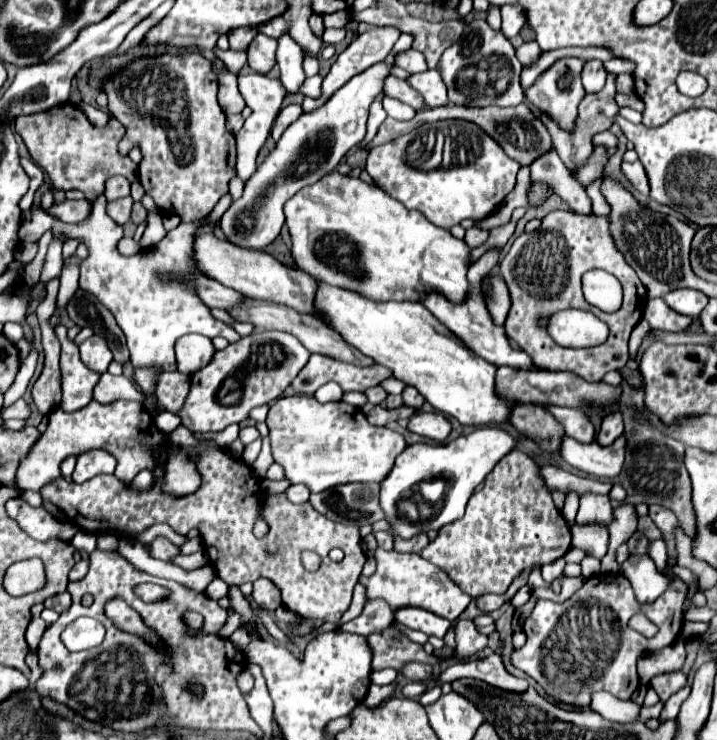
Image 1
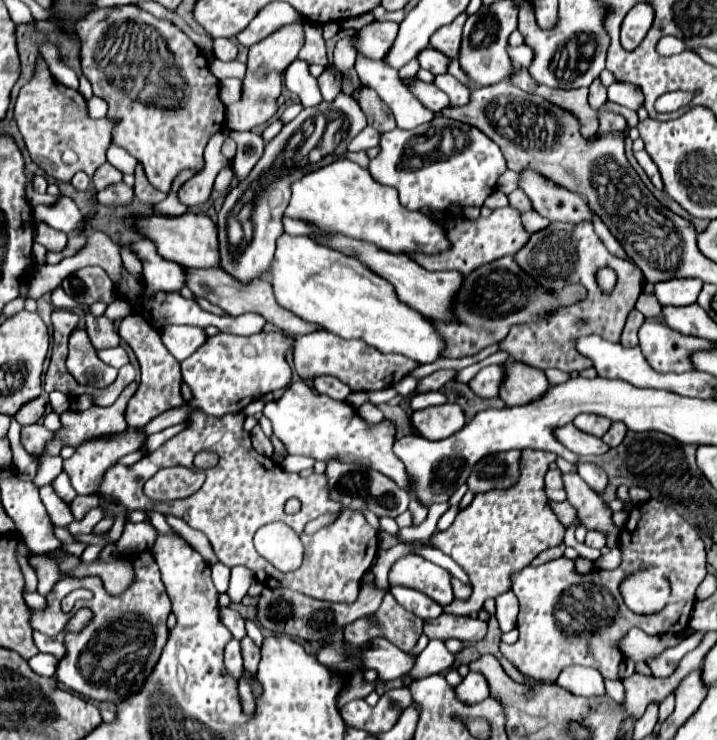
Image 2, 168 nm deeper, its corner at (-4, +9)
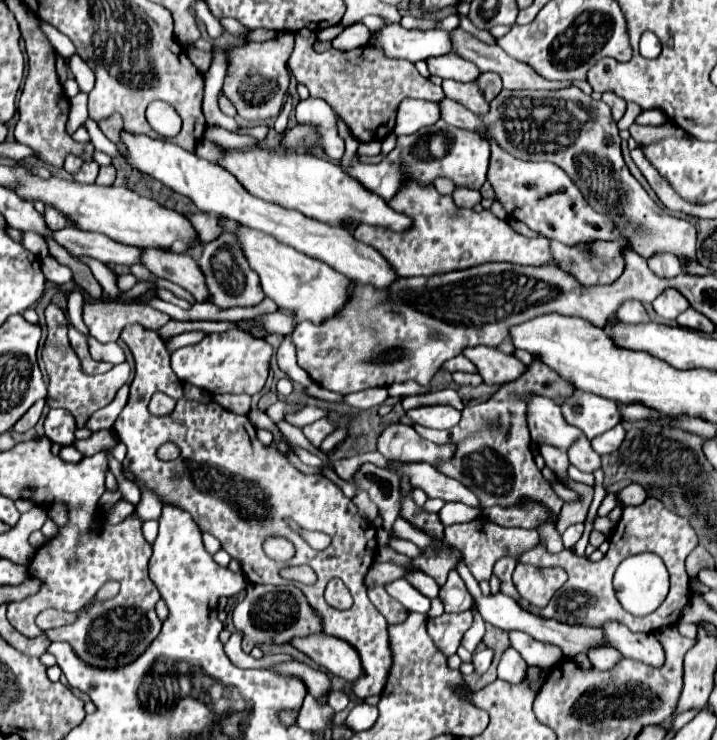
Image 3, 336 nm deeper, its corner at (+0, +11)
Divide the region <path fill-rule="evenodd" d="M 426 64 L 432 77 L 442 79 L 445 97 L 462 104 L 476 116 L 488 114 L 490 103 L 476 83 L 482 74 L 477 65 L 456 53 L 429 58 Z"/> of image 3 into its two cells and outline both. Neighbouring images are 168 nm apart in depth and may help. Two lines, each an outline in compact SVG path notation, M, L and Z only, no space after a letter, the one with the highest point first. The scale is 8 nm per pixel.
M456 53L429 58L426 64L431 76L438 79L476 83L477 78L482 74L477 65Z
M442 79L442 90L445 97L462 104L476 116L488 114L490 103L485 99L484 92L477 83L455 82L455 80Z

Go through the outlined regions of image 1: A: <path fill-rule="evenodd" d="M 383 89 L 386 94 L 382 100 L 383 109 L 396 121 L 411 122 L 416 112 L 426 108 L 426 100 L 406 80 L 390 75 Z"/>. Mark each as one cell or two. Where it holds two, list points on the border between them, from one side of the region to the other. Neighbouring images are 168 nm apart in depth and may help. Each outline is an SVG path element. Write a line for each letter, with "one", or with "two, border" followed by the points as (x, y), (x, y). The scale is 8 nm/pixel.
A: two, border (386, 96), (390, 95), (416, 111)

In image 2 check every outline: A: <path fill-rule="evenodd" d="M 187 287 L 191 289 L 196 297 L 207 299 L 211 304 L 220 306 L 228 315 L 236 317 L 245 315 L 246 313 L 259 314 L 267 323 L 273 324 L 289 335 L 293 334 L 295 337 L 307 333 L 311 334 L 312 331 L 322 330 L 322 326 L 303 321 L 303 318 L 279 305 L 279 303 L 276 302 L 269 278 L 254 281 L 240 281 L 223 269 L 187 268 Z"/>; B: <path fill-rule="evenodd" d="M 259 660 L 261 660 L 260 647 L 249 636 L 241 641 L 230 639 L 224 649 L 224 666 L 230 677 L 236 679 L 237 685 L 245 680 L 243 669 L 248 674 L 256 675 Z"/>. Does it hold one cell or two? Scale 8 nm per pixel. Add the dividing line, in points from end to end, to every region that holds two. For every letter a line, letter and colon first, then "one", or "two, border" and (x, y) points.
A: one
B: two, border (240, 641), (239, 646), (244, 668)

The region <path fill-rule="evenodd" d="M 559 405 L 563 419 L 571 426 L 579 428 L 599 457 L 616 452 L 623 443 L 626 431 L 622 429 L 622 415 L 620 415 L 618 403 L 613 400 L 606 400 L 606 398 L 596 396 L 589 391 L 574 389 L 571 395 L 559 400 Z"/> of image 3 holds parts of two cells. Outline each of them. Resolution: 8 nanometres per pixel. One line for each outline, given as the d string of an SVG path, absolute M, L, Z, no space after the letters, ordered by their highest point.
M574 389L571 395L559 400L559 405L563 419L579 428L589 441L611 431L622 421L618 403L589 391Z
M620 423L611 431L604 432L600 436L595 437L590 443L593 450L599 454L599 457L602 457L607 454L612 454L612 452L616 452L619 449L619 446L623 443L625 436L626 431L622 429Z

